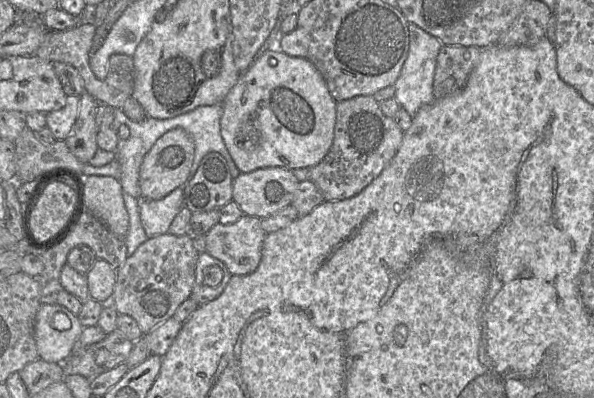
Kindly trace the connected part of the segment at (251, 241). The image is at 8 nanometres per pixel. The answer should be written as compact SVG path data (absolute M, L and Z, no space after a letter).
M242 215L228 225L218 222L205 235L206 253L220 260L234 275L248 275L258 267L266 232L257 217Z

